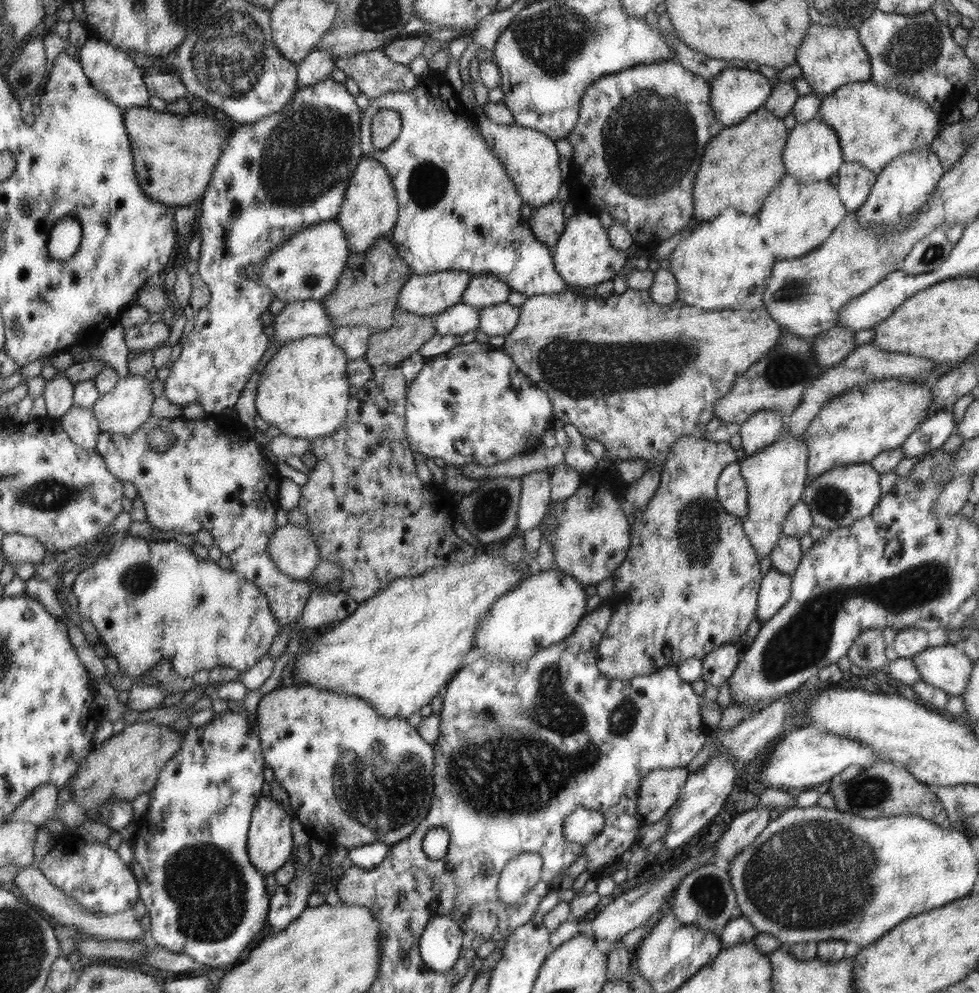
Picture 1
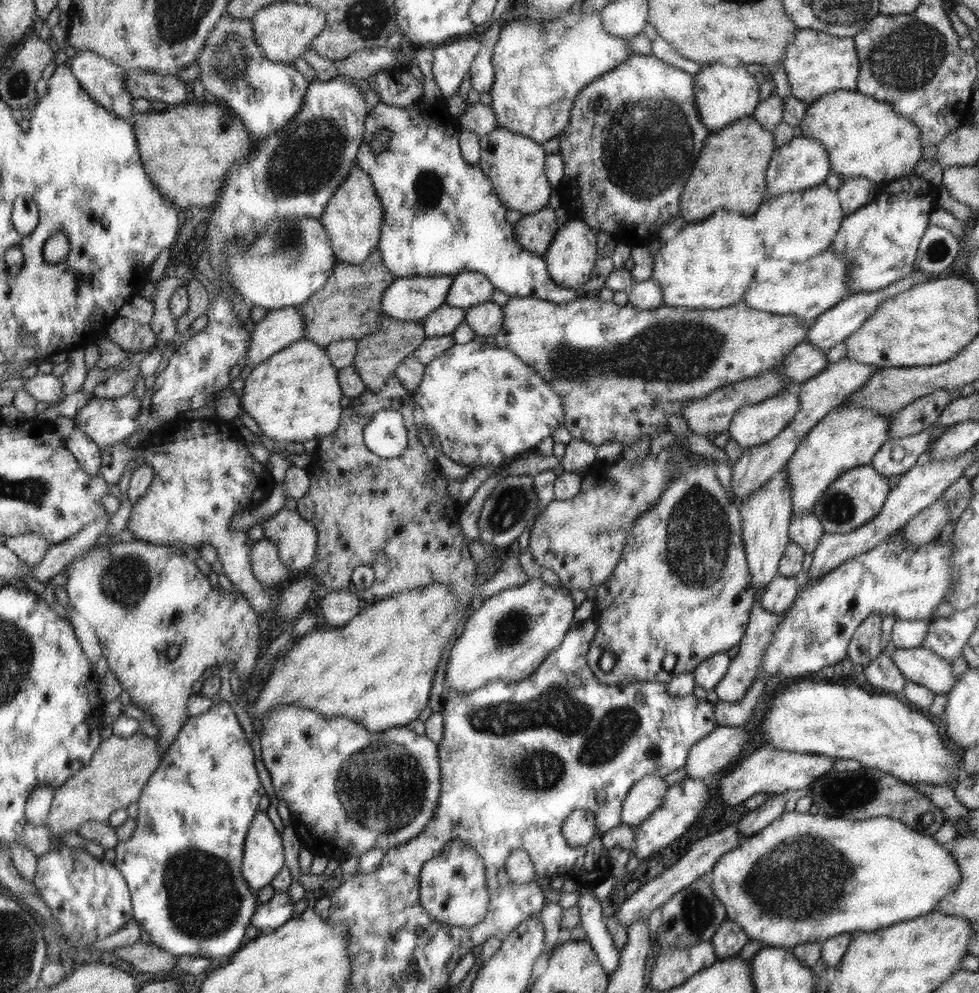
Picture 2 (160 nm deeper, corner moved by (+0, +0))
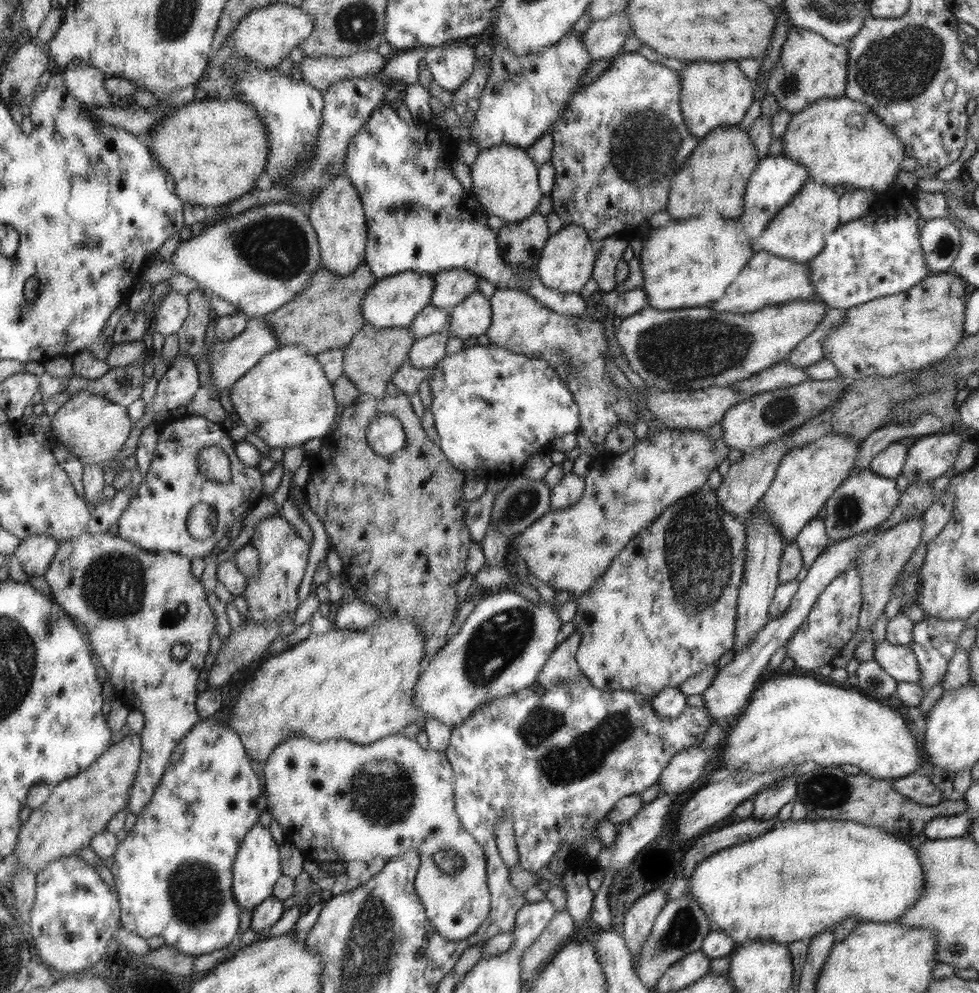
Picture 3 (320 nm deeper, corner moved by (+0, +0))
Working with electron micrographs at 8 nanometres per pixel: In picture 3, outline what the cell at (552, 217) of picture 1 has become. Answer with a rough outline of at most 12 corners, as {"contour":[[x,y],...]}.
{"contour":[[539,212],[499,230],[502,257],[532,267],[550,238]]}

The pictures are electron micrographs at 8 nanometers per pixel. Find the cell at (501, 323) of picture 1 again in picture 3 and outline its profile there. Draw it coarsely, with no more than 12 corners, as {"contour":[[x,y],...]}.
{"contour":[[479,290],[449,311],[448,333],[486,334],[491,301]]}

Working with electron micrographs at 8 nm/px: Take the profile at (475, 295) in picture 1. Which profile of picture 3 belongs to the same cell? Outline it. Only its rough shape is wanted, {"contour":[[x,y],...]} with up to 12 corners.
{"contour":[[454,269],[434,274],[431,305],[451,310],[478,290],[481,278]]}

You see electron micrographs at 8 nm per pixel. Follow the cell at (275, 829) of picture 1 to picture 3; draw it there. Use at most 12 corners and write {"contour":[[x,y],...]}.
{"contour":[[262,824],[232,863],[238,908],[254,910],[283,876],[278,844]]}

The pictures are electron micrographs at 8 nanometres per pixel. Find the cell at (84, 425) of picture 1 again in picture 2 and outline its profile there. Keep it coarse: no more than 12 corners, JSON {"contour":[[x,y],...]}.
{"contour":[[74,427],[67,445],[92,476],[101,474],[101,448]]}

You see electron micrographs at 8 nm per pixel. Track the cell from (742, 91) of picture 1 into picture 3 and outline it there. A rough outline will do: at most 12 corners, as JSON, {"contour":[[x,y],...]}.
{"contour":[[736,61],[687,63],[680,103],[698,139],[738,124],[754,82]]}

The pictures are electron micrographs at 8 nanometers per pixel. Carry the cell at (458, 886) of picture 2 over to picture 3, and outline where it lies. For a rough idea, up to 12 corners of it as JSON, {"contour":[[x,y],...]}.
{"contour":[[295,734],[264,770],[305,858],[420,852],[440,936],[487,919],[446,754]]}

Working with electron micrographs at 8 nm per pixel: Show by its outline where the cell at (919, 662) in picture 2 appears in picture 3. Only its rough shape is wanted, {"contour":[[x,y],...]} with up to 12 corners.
{"contour":[[876,641],[873,659],[898,682],[922,682],[908,645]]}

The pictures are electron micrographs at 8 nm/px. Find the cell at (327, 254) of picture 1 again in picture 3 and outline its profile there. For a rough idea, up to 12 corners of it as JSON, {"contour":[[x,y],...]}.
{"contour":[[290,203],[248,208],[180,241],[169,262],[249,317],[323,266]]}

